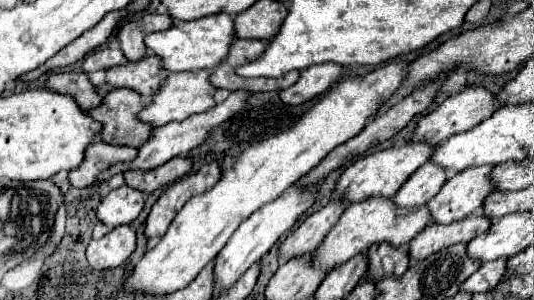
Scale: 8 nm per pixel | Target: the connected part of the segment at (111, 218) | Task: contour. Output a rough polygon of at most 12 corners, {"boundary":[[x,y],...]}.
{"boundary":[[129,185],[109,191],[97,217],[109,229],[131,223],[145,193]]}

